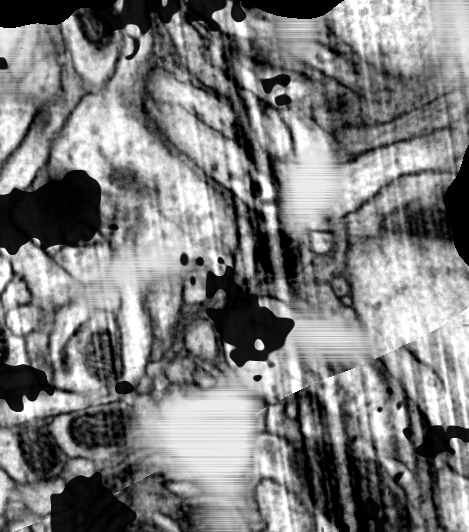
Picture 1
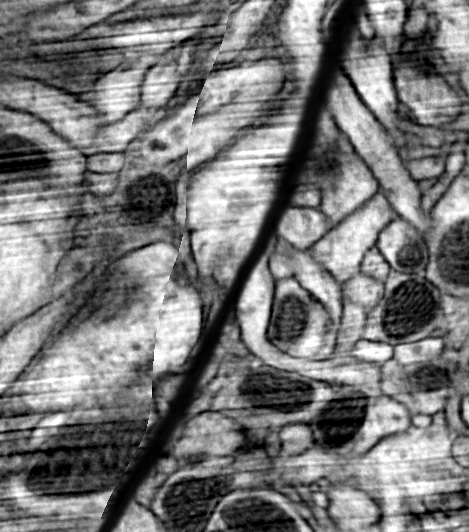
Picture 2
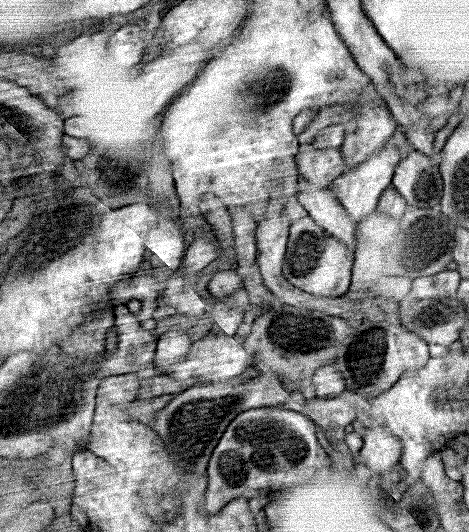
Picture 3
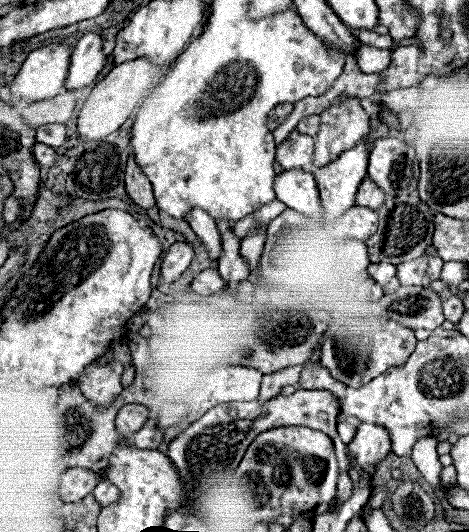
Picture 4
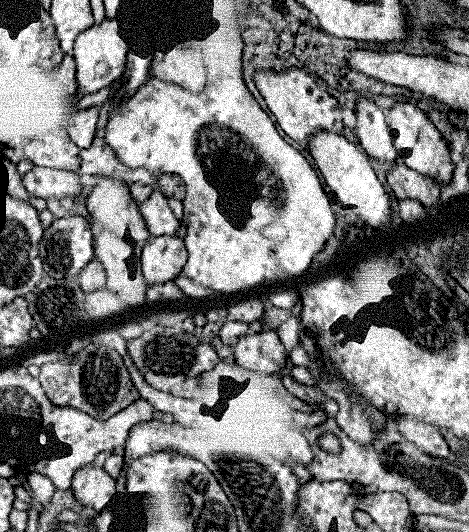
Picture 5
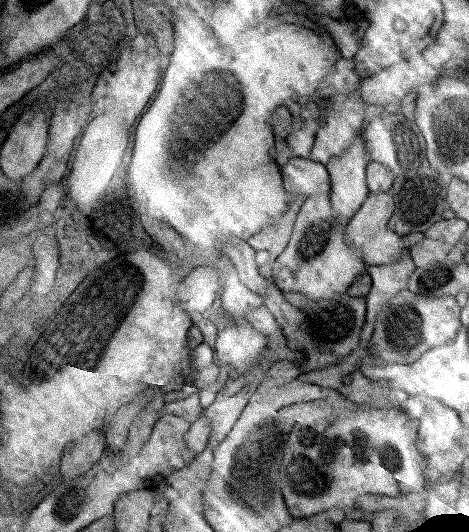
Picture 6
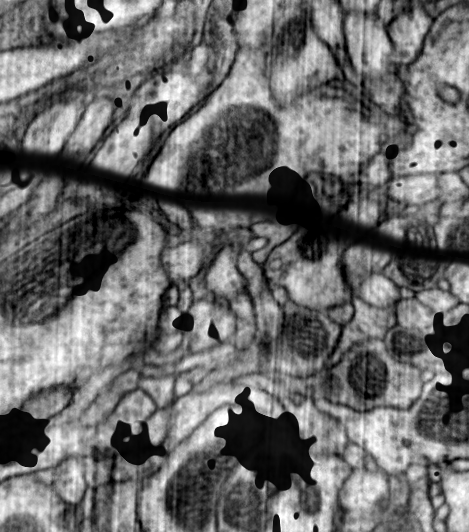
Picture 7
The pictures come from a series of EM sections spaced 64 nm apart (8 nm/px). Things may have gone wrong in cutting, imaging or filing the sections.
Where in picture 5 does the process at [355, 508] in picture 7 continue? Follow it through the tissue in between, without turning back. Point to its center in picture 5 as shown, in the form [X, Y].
[90, 485]

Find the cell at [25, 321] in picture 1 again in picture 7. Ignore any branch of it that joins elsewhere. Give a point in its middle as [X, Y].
[355, 262]

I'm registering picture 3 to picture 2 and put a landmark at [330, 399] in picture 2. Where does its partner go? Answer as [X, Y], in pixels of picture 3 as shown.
[353, 337]

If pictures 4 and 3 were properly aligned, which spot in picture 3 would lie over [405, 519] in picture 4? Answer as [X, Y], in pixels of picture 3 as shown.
[381, 506]

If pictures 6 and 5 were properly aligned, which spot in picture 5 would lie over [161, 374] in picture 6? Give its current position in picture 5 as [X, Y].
[345, 366]

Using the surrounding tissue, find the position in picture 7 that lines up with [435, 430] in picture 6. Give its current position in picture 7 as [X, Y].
[361, 485]

